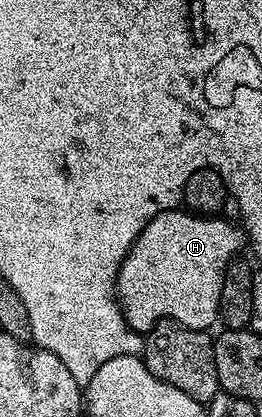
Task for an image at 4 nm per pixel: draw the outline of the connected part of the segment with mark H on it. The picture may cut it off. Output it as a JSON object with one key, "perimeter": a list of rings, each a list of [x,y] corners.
{"perimeter":[[[173,210],[163,212],[146,225],[145,228],[136,235],[136,240],[132,243],[132,249],[126,254],[126,258],[120,263],[120,269],[116,275],[116,299],[120,301],[120,309],[126,318],[126,322],[134,331],[146,334],[153,328],[159,320],[176,320],[182,326],[187,328],[199,328],[201,330],[211,329],[212,323],[217,323],[220,314],[220,299],[222,298],[222,282],[229,264],[237,259],[236,251],[240,248],[240,243],[245,243],[246,236],[239,227],[236,228],[228,220],[220,220],[224,218],[209,218],[199,214],[193,214],[187,210]]]}

